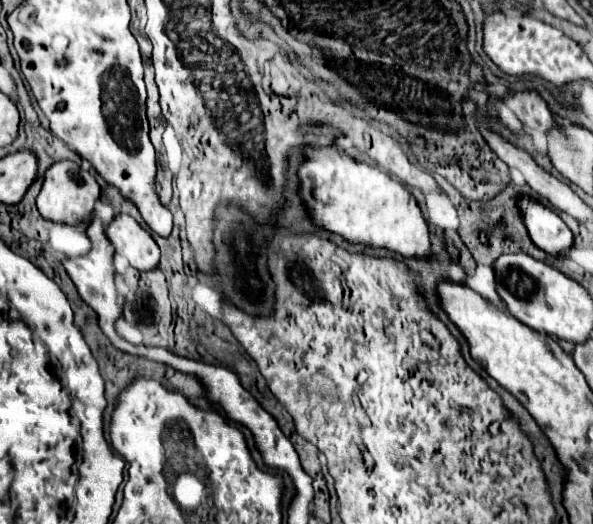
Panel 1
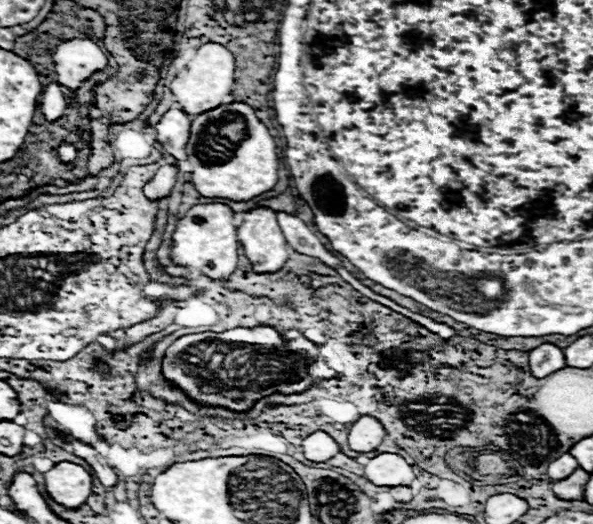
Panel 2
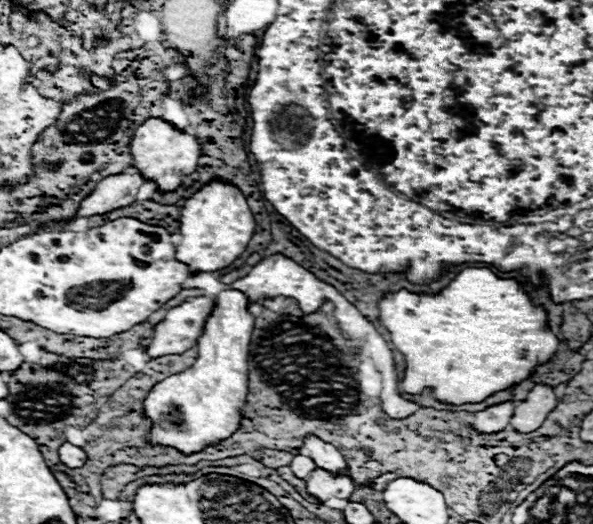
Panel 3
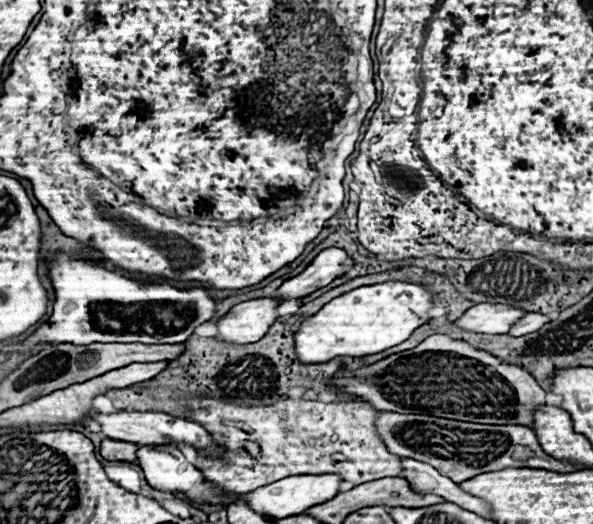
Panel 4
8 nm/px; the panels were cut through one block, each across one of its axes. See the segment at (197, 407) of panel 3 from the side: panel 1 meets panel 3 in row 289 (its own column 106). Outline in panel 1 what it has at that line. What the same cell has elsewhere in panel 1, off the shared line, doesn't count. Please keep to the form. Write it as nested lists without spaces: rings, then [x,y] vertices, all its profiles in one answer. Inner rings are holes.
[[[118,214],[106,228],[116,254],[128,258],[130,266],[136,270],[156,270],[160,264],[160,246],[154,242],[150,232],[146,232],[132,216]]]

